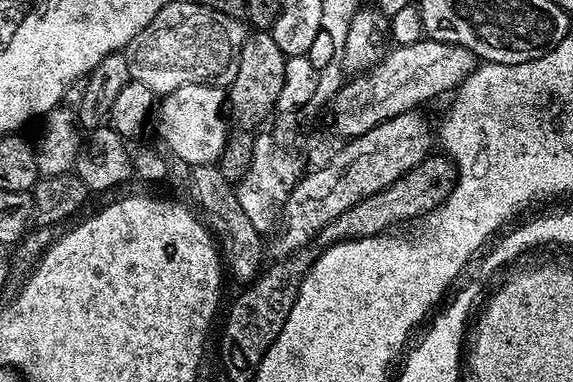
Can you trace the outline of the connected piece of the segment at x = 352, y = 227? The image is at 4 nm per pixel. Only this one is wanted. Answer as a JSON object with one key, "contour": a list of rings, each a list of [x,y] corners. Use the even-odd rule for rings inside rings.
{"contour":[[[430,154],[418,166],[411,168],[406,175],[397,180],[392,180],[382,190],[362,198],[350,210],[338,214],[334,222],[320,231],[318,240],[321,245],[339,244],[341,240],[356,240],[360,236],[379,236],[387,233],[395,224],[403,220],[423,218],[429,212],[433,212],[452,193],[452,187],[456,184],[456,166],[447,155]]]}

